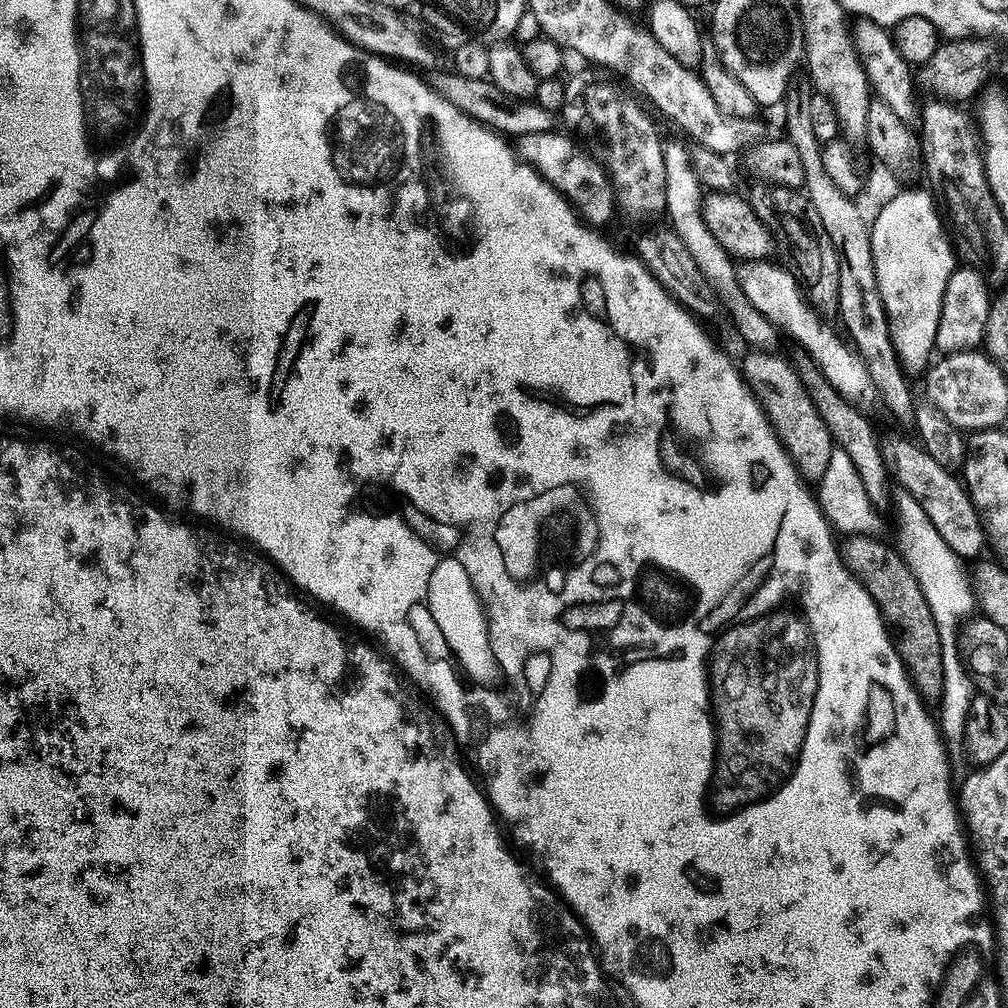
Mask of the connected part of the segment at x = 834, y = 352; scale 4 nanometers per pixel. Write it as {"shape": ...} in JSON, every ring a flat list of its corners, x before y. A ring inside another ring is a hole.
{"shape":[[768,258,749,260,739,269,740,285,746,298,750,298,750,302,754,302,754,306,758,306,758,310,762,310,762,314,766,314,766,318,770,318,777,328,783,330,787,335,789,332,796,339,795,343,799,347,810,350,814,362,818,362,818,366,826,374,826,378,839,392,858,391,869,379,859,353,849,347,845,337,839,331,836,333,834,329,827,328,816,317,816,312,810,305,804,304,803,298,800,297,801,285,798,283,797,277,795,275,792,277,786,269,779,268,770,261,771,259]]}

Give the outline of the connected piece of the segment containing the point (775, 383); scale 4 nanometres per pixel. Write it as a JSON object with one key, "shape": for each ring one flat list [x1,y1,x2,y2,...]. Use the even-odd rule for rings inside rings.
{"shape":[[752,350,747,354,749,356,742,363,742,375,752,397,766,414,798,474,805,482,820,482,825,472,833,467,834,441,822,414,818,414,818,406,814,406,802,378,792,367,791,359,784,357,783,360,776,352]]}

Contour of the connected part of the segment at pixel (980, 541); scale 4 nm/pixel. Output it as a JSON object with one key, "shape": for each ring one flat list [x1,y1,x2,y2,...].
{"shape":[[881,435,879,441,884,466,890,470,891,479,893,476,900,483,908,500,918,501,922,510,926,510,926,518,934,522,934,530,942,534,942,542,946,542,946,546,961,558,979,557,983,553,980,551,986,548,986,533,980,522,980,512,974,506,963,479,953,469,943,468,915,439]]}

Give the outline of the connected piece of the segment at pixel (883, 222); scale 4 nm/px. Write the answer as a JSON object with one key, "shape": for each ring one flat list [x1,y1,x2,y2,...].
{"shape":[[916,188,910,189,909,192,898,191,892,201,878,208,876,221,873,219,870,224,874,274,888,320,889,336,905,373,912,378,927,373,930,367,932,352,934,353,936,348,943,294,952,272,958,268,956,256,952,253,952,244,948,241,949,233,946,231,945,221,942,216,940,221,940,216,936,213,936,204,932,201,933,193,928,192,919,192]]}

